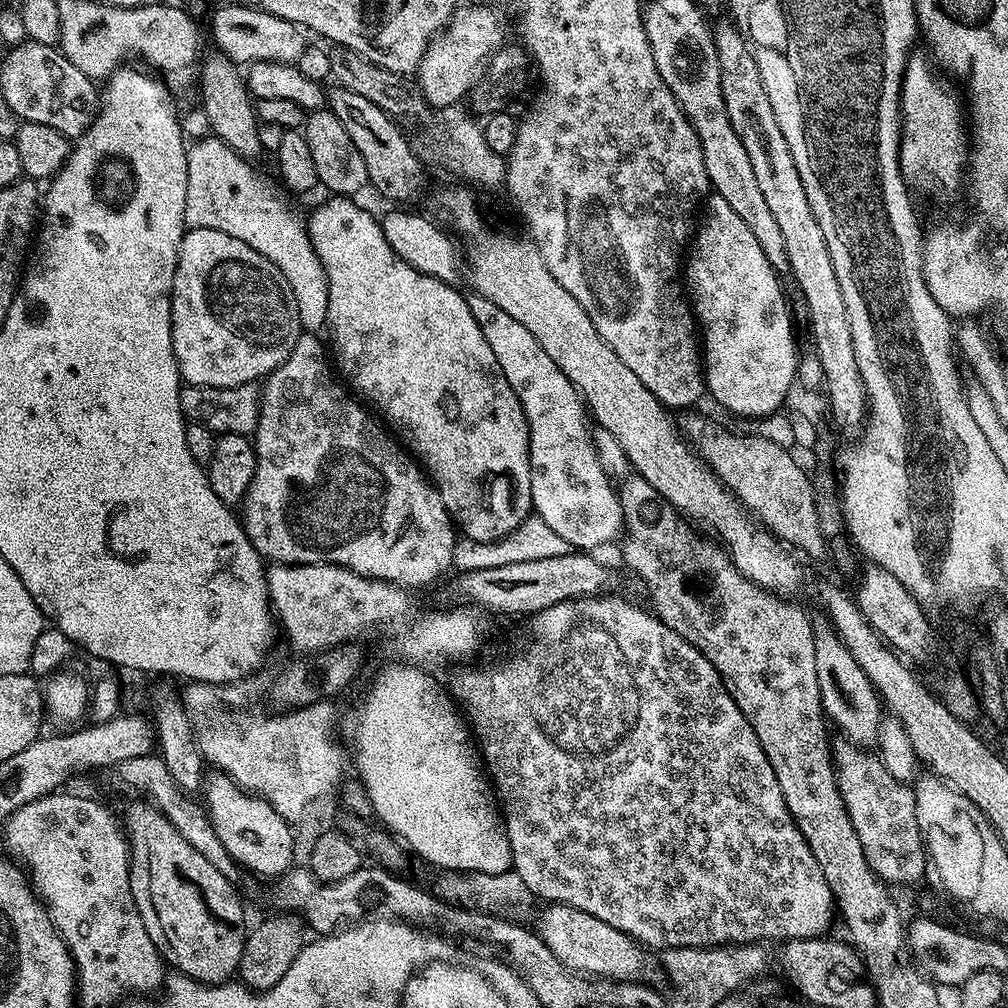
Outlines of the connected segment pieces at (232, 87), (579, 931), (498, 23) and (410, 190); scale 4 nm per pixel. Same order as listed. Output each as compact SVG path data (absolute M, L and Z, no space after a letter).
M215 50L209 52L209 56L207 53L199 61L198 69L200 68L200 92L204 95L204 116L212 127L211 135L226 142L226 146L234 149L239 156L260 156L262 151L259 144L258 117L245 77L229 56Z
M549 903L534 923L536 935L546 942L550 954L569 973L583 974L588 978L607 978L612 982L649 982L658 972L658 960L640 941L627 936L622 930L586 914L586 910L571 908L565 904Z
M474 4L472 6L457 5L452 13L446 27L437 35L427 46L424 52L423 60L416 71L421 96L431 109L439 110L457 105L463 95L464 97L472 90L477 81L479 72L489 56L503 47L507 41L506 37L506 20L503 14L496 8Z
M334 84L326 92L326 106L346 129L350 142L357 147L366 163L366 172L371 187L384 197L396 202L406 202L416 197L424 186L424 170L419 155L400 132L400 127L374 102L367 101L360 94Z

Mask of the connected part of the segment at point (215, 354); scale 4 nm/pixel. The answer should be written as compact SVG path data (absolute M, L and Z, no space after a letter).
M222 230L185 231L172 287L172 345L185 385L233 388L266 378L294 350L294 342L301 334L294 290L290 290L290 282L274 262L262 258L258 250L250 250L246 242L222 234Z

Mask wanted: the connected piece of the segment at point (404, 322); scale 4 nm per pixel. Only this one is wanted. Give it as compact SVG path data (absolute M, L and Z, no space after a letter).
M333 195L328 199L332 200L322 201L313 210L312 217L306 220L306 227L310 242L314 246L314 254L318 256L324 267L326 282L330 290L326 332L327 335L332 335L333 349L331 348L331 351L334 353L334 364L339 375L373 409L376 407L375 411L381 417L384 415L388 419L389 425L387 424L387 427L403 441L407 451L422 465L423 471L430 477L436 493L440 495L440 501L446 506L448 515L452 517L453 525L467 539L490 542L491 540L500 540L503 536L509 536L533 511L532 495L530 494L530 466L532 463L528 461L528 423L524 417L520 400L514 394L510 382L506 382L506 374L502 374L502 366L498 366L498 358L494 358L494 350L490 350L490 342L486 342L486 338L474 318L473 305L458 289L452 288L456 286L453 286L449 281L439 280L426 275L425 272L419 272L417 268L410 266L402 258L398 258L398 254L394 254L394 250L390 250L390 242L386 242L381 221L375 220L366 209L359 208L355 204L357 202L355 199L338 195Z

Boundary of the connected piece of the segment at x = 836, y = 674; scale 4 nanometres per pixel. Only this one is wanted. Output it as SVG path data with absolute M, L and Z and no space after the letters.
M817 623L812 633L814 634L814 666L818 666L818 686L824 715L833 725L836 723L844 731L845 741L857 746L875 745L882 715L880 693L871 684L862 666L854 662L854 654L850 654L850 650L844 645L831 623L823 623Z

